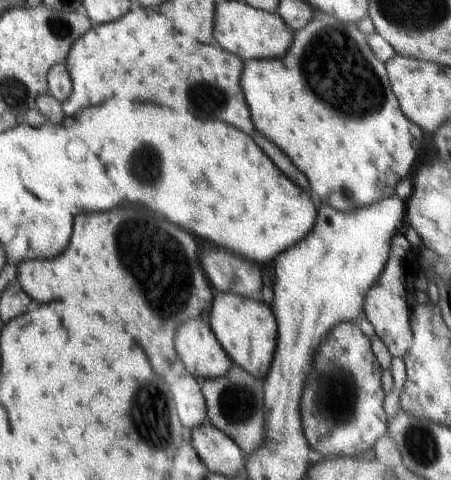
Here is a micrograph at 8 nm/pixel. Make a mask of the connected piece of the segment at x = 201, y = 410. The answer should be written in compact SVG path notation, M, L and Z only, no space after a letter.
M187 373L173 381L173 402L182 426L195 428L207 421L207 404L203 396L200 380Z

